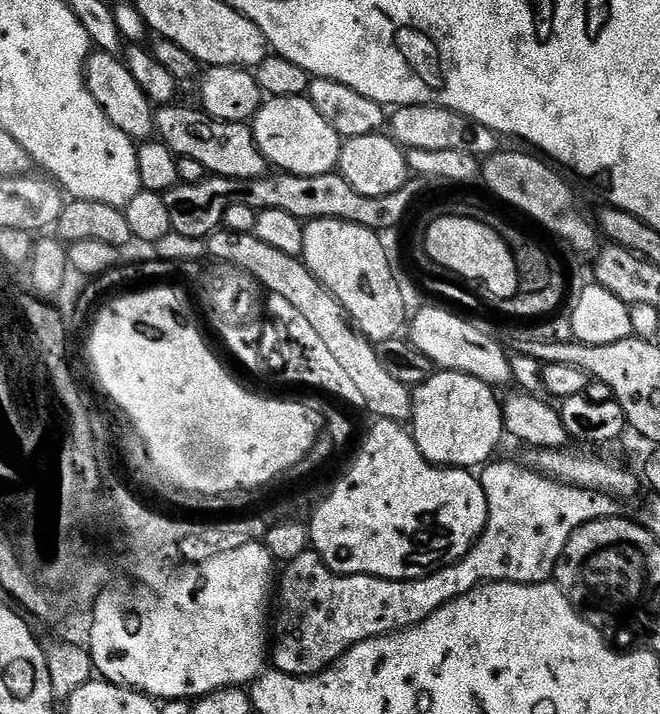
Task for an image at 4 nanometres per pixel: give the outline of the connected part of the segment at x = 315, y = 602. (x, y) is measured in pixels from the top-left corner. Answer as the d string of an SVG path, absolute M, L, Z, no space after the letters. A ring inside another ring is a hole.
M499 460L479 469L478 479L488 499L488 525L474 547L457 564L437 568L421 580L387 580L377 576L339 576L320 561L315 550L303 552L298 554L298 558L287 561L283 565L284 573L278 576L280 609L274 612L274 635L270 640L271 667L291 676L317 676L358 642L387 636L390 632L399 632L401 628L413 628L430 618L434 610L481 584L542 584L551 581L562 550L566 542L570 542L574 530L583 524L617 515L618 500L615 495L591 492L573 484L559 484L557 480L535 472L523 463L511 464L508 460Z

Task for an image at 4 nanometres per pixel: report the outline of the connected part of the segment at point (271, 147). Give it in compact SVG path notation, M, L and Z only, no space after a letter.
M307 95L265 99L250 124L258 150L273 169L290 176L313 176L337 171L342 137L314 110Z

